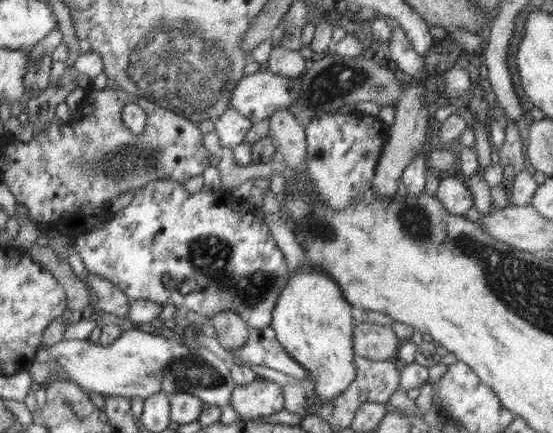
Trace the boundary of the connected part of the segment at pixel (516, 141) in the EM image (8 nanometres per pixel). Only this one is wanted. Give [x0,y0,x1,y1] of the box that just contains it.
[499,120,526,189]

